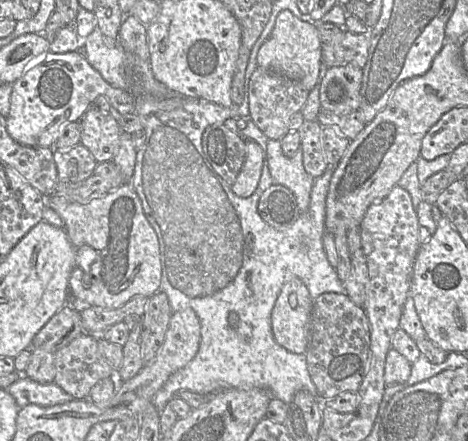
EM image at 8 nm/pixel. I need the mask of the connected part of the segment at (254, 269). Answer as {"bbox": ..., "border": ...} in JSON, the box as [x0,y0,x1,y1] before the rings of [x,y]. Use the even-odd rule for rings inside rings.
{"bbox":[83,28,347,412],"border":[[[97,28],[90,35],[84,38],[83,46],[86,50],[85,58],[92,65],[92,67],[98,71],[103,79],[112,87],[122,89],[131,94],[135,101],[135,114],[145,118],[146,138],[144,143],[139,148],[136,148],[136,164],[131,180],[131,185],[137,192],[142,202],[147,220],[156,231],[158,236],[162,260],[161,290],[166,293],[172,312],[181,311],[186,308],[192,308],[197,314],[201,326],[200,345],[197,354],[187,365],[177,370],[170,376],[161,389],[154,395],[152,404],[159,412],[161,412],[163,407],[169,403],[171,399],[178,394],[178,392],[183,390],[205,395],[214,395],[220,391],[230,389],[262,389],[270,393],[273,398],[279,399],[286,404],[291,403],[295,394],[301,390],[307,391],[315,396],[319,396],[317,388],[308,371],[306,355],[290,352],[276,342],[271,328],[271,313],[281,288],[286,282],[293,278],[299,278],[304,282],[313,299],[326,292],[347,295],[344,283],[339,279],[334,267],[327,259],[322,240],[326,231],[326,195],[335,166],[328,166],[324,174],[314,179],[309,207],[305,212],[303,212],[301,217],[293,226],[288,229],[277,229],[272,227],[262,219],[258,212],[259,197],[263,191],[274,182],[266,160],[263,165],[259,184],[255,192],[249,197],[240,197],[232,191],[231,184],[222,179],[215,171],[210,161],[206,157],[202,146],[202,136],[208,126],[212,124],[223,124],[225,120],[229,118],[238,119],[242,116],[249,115],[248,93],[245,92],[245,98],[242,104],[233,104],[231,107],[224,107],[205,99],[187,97],[178,92],[174,92],[156,79],[152,72],[149,60],[142,59],[136,54],[125,51],[118,44],[117,40],[107,38]],[[230,312],[236,312],[238,314],[239,323],[237,325],[229,325],[228,314]]]}

